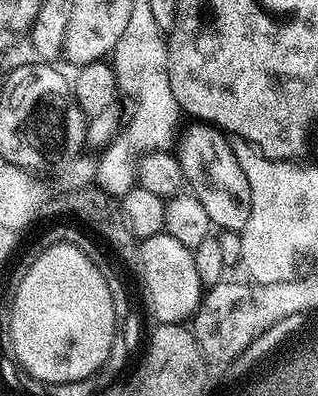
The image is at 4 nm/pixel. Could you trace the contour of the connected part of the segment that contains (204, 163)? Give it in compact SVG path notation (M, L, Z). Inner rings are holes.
M213 126L194 127L198 128L181 137L182 149L176 152L189 189L200 206L204 206L215 229L241 233L249 229L252 214L252 190L248 186L248 178L244 178L244 170L240 170L240 162L236 162L236 154L232 154L230 140L219 129Z

